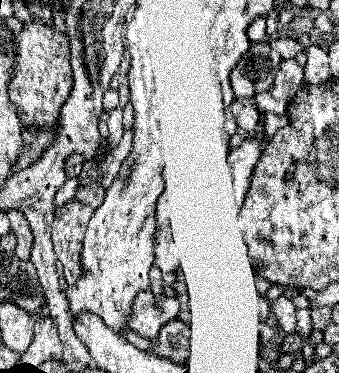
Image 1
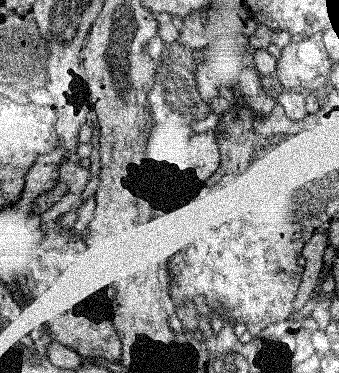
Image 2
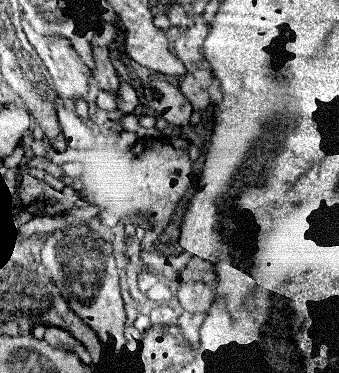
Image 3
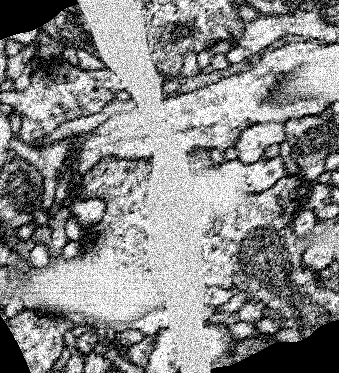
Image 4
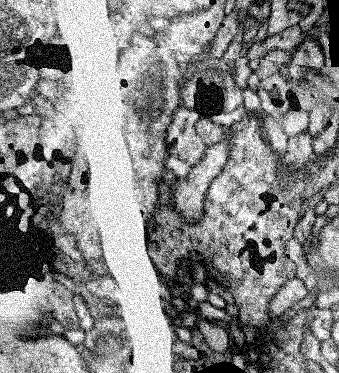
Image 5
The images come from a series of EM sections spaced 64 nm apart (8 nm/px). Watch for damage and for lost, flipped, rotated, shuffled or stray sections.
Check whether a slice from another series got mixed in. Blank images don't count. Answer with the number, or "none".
3

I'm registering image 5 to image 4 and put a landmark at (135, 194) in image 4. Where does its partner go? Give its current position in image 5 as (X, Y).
(191, 234)

